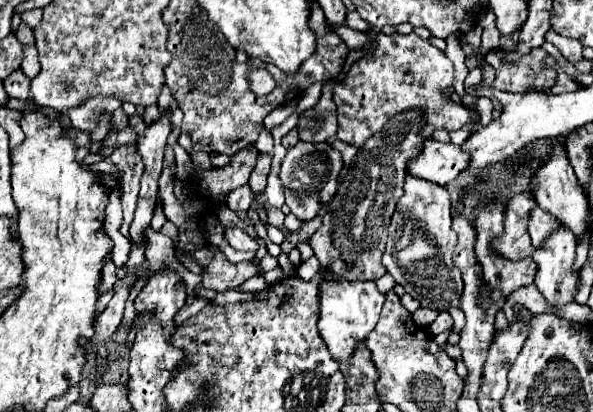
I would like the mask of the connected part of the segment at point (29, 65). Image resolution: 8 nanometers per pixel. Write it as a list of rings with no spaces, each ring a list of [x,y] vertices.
[[[23,46],[23,62],[21,62],[23,74],[29,78],[35,78],[39,74],[39,60],[37,60],[37,50],[33,46]]]

